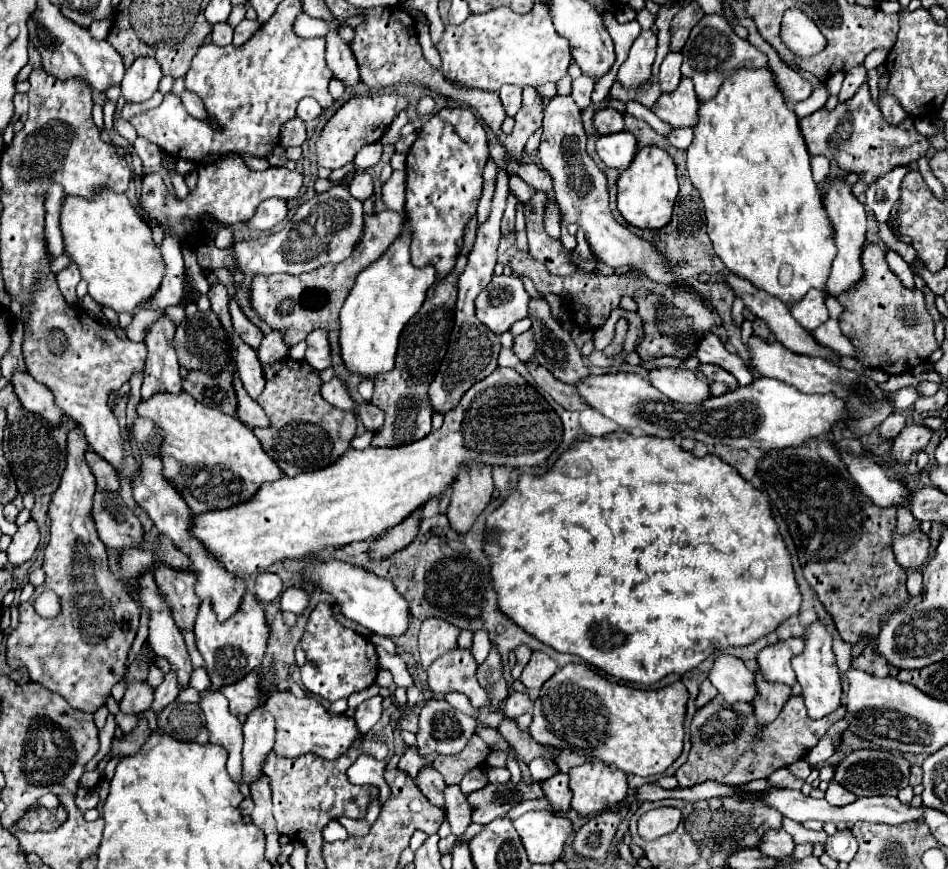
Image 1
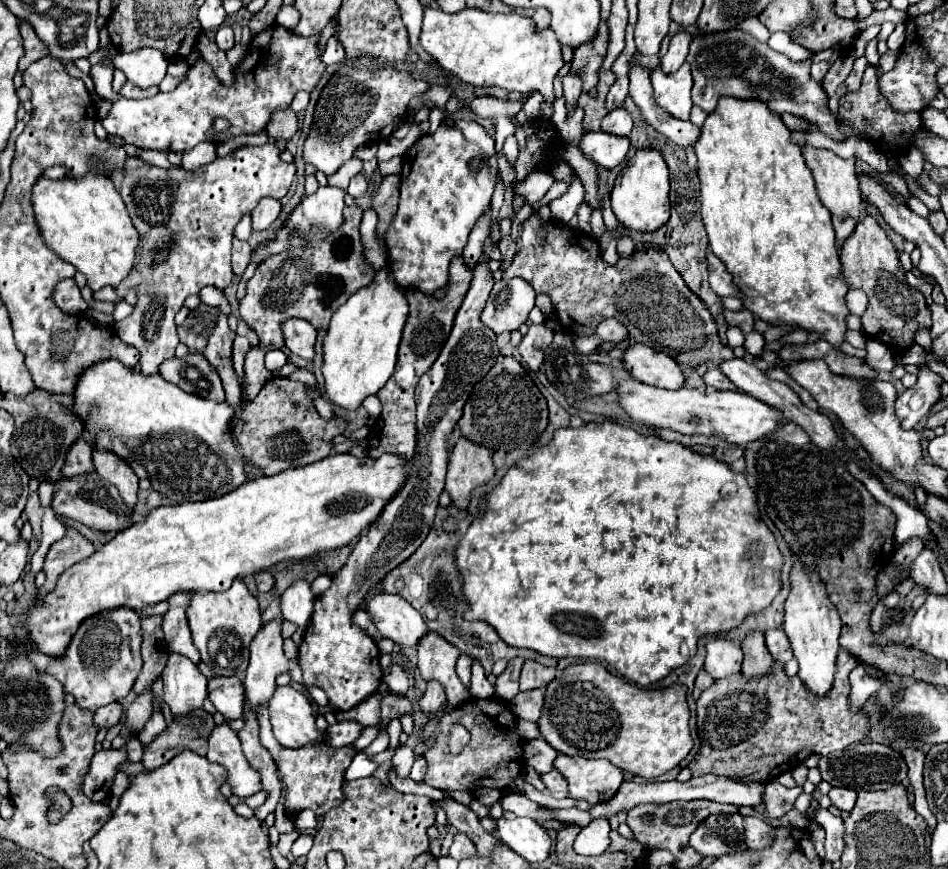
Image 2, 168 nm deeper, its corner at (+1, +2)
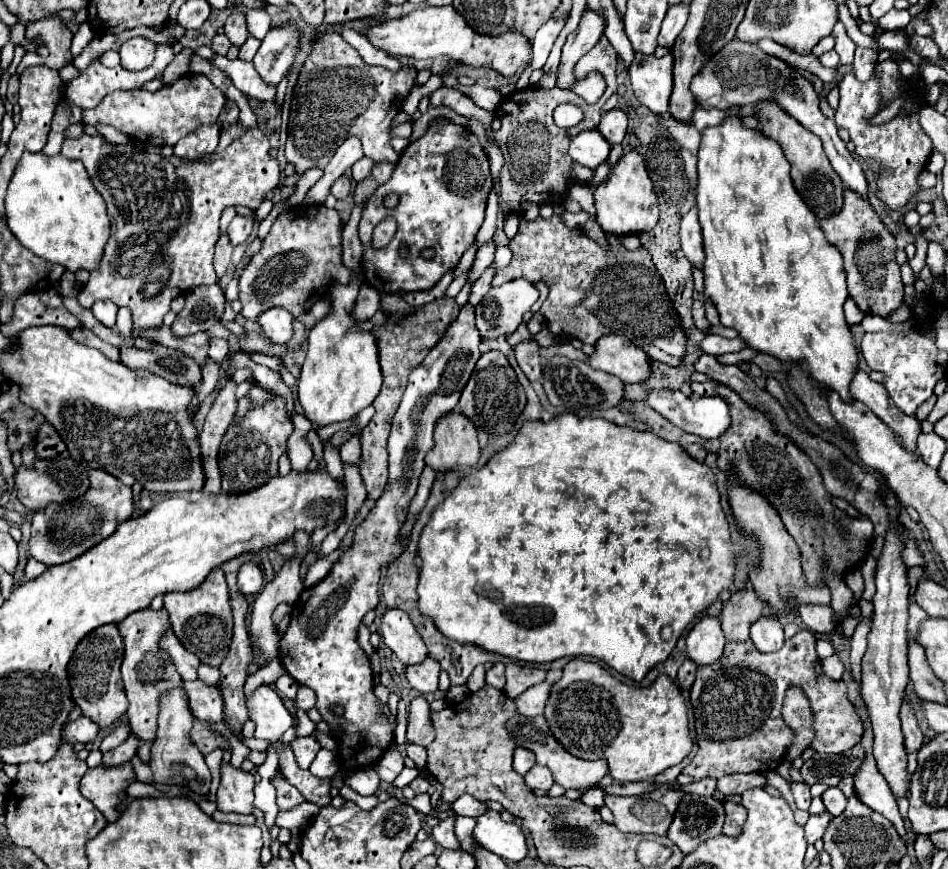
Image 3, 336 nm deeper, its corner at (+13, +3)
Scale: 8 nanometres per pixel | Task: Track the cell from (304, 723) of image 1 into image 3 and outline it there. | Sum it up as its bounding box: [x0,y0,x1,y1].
[247,685,293,741]

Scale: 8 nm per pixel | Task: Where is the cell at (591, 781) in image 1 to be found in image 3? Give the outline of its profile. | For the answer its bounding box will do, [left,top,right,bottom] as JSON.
[507,715,607,789]

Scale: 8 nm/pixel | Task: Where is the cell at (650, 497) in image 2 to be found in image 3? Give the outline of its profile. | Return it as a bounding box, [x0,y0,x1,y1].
[419,413,735,681]

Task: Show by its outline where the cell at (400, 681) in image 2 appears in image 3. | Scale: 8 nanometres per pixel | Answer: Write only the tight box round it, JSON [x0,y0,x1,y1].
[358,623,373,655]

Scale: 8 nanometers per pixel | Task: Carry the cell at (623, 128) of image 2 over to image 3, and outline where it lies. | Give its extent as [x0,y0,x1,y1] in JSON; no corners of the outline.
[597,109,627,145]

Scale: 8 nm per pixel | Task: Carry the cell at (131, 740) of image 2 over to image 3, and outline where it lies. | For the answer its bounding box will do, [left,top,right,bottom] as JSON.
[131,756,154,784]

